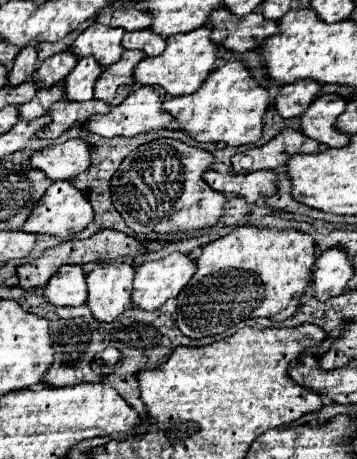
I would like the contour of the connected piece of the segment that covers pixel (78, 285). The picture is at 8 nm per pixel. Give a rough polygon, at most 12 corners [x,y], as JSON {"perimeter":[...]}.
{"perimeter":[[64,265],[44,287],[56,307],[86,303],[86,275]]}

